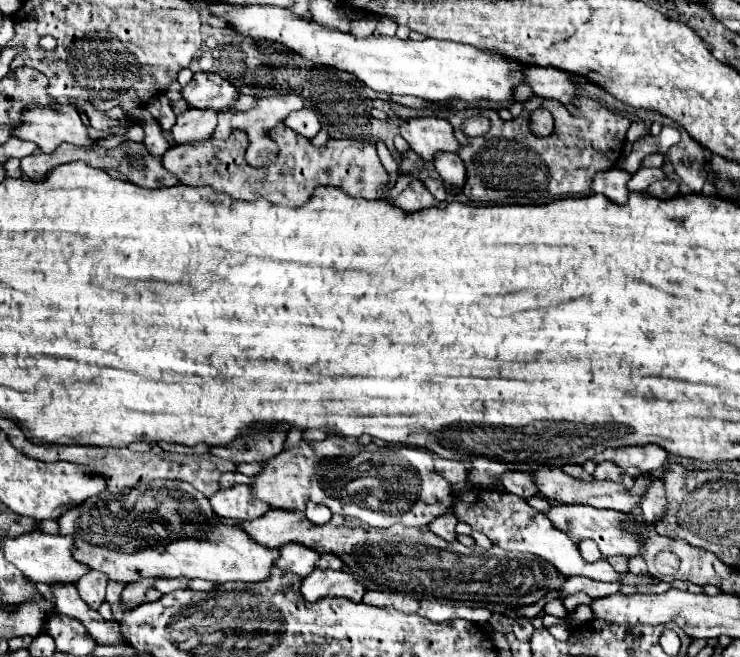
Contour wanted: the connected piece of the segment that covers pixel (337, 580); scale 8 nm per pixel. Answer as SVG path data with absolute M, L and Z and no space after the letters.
M316 568L316 572L312 572L312 576L306 576L302 580L300 592L302 592L304 600L308 600L312 604L316 600L322 600L324 596L348 598L352 602L360 602L362 596L364 596L364 592L366 592L366 588L364 588L364 584L356 582L346 572Z

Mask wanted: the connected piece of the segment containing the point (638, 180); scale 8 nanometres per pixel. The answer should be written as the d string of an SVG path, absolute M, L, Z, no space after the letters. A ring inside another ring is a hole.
M640 168L628 182L628 188L632 192L646 192L646 188L656 182L656 180L666 180L666 174L660 168Z

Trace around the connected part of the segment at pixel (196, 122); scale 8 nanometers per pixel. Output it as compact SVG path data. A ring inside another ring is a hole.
M186 110L176 118L170 134L176 144L190 144L196 140L212 138L216 128L216 112L214 110Z

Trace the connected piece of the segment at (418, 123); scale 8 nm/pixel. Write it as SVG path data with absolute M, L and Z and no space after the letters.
M412 118L402 122L402 138L414 152L422 156L426 164L432 164L436 152L458 152L460 142L454 136L454 128L444 118Z

